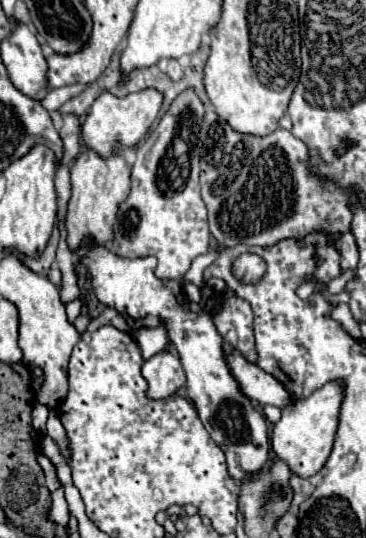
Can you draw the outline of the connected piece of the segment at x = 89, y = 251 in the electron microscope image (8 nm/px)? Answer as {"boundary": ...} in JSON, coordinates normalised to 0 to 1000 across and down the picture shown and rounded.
{"boundary":[[[235,442],[202,465],[202,472],[251,513],[262,554],[279,565],[311,572],[361,613],[454,599],[464,632],[486,651],[508,691],[508,729],[530,743],[552,788],[563,792],[585,822],[612,836],[628,885],[645,896],[661,896],[678,885],[710,877],[732,855],[727,781],[694,755],[694,747],[656,732],[645,706],[634,703],[612,669],[612,632],[596,621],[579,587],[519,580],[514,558],[481,554],[459,524],[443,524],[421,513],[426,480],[328,480],[306,472],[284,454],[268,454],[246,442]]]}

